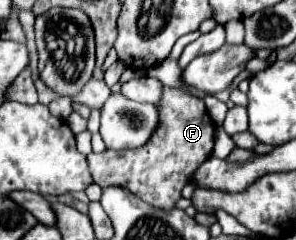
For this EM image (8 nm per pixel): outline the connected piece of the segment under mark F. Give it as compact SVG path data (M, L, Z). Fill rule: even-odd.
M163 88L161 100L157 102L157 112L159 124L145 146L89 154L87 162L91 176L99 186L123 184L147 204L161 210L173 210L181 198L183 186L193 180L197 168L211 156L217 128L205 108L205 102L179 88Z

